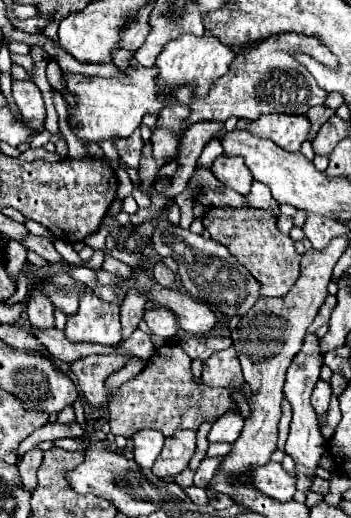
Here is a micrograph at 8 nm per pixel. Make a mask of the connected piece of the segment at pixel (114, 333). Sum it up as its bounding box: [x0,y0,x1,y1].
[64,290,120,346]

